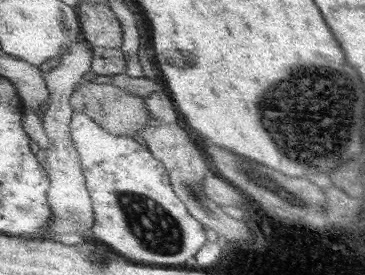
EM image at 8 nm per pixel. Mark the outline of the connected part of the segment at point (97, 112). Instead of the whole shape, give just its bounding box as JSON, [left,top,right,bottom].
[71,81,151,137]

